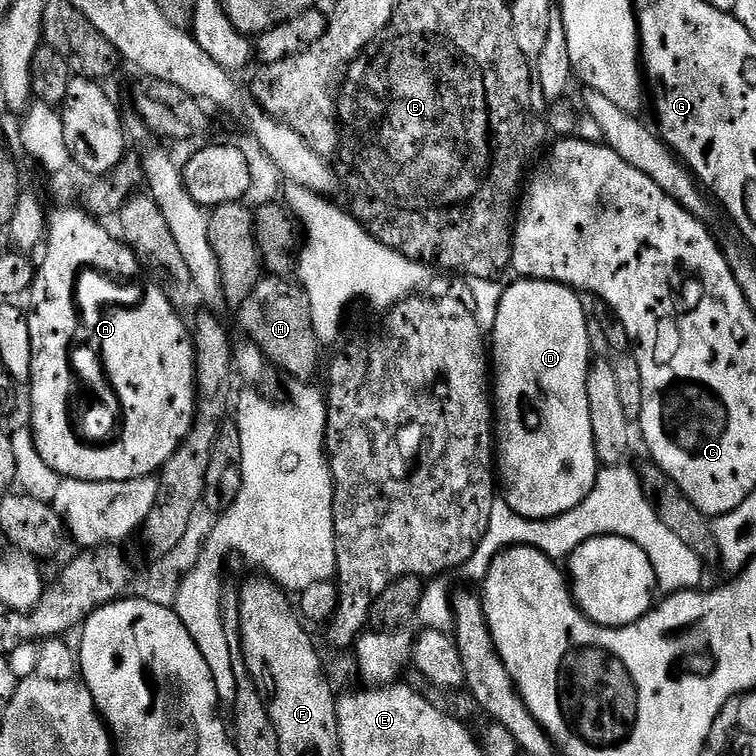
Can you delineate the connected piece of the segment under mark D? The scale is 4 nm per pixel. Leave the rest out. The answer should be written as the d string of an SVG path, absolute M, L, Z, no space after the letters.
M521 279L520 284L512 284L503 289L498 306L498 314L492 325L493 336L490 336L490 344L494 346L494 372L496 368L496 388L494 384L494 408L496 411L495 433L497 440L498 468L502 470L502 478L506 493L504 499L515 512L522 517L532 519L548 519L569 512L592 492L596 484L600 463L596 454L596 443L592 433L590 422L590 402L588 401L588 374L590 371L590 349L588 343L588 330L590 321L584 312L584 304L580 300L579 293L563 284L546 280Z

